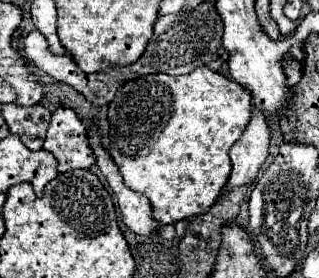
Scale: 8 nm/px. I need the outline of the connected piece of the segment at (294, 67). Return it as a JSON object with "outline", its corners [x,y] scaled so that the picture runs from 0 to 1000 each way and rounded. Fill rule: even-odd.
{"outline":[[[915,219],[909,234],[890,234],[890,255],[897,255],[909,313],[922,313],[940,291],[940,277],[947,277],[947,234],[934,219]]]}

